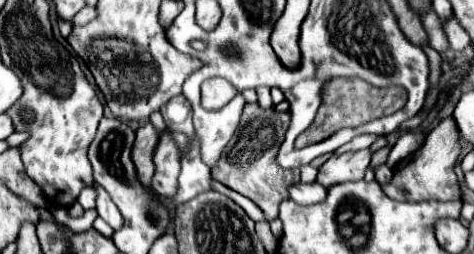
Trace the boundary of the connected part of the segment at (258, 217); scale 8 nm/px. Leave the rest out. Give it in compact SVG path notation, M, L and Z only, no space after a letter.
M212 182L212 188L216 188L218 192L222 192L224 196L228 196L228 198L232 198L236 204L240 204L244 210L246 210L246 214L254 220L254 222L262 222L262 220L266 220L264 218L264 212L260 212L260 208L252 202L252 200L248 200L246 196L242 196L242 194L236 194L234 190L228 190L226 186L222 186L220 182Z

